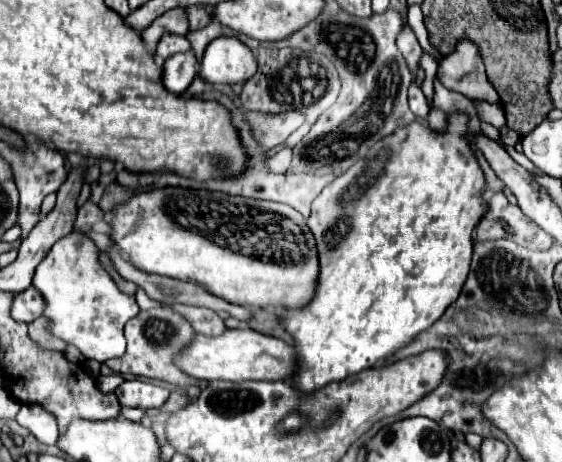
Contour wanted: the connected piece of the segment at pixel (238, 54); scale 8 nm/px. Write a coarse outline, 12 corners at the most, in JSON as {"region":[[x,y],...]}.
{"region":[[221,36],[203,54],[197,76],[243,84],[257,70],[253,52]]}

